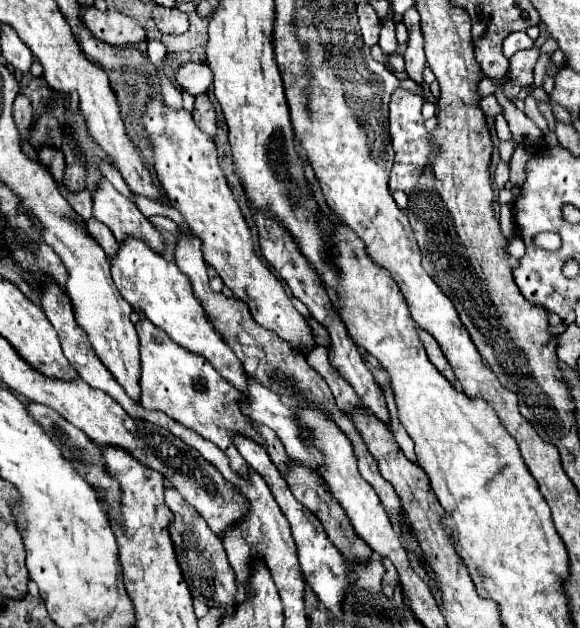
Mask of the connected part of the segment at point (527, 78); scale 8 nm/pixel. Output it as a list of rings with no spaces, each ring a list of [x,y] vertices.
[[[531,47],[531,49],[525,49],[525,51],[517,51],[511,59],[509,59],[509,79],[519,85],[519,87],[525,87],[525,85],[531,85],[533,83],[533,67],[535,67],[535,61],[539,57],[539,49],[537,47]]]

